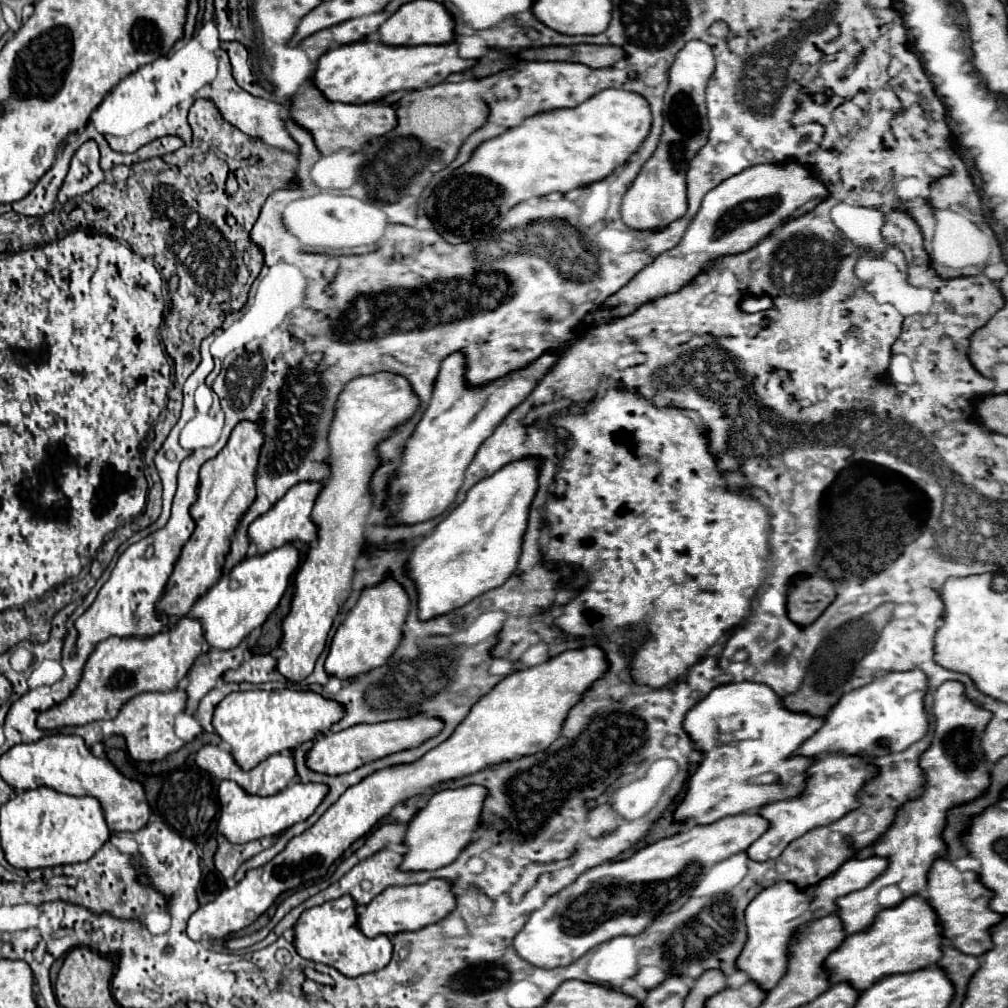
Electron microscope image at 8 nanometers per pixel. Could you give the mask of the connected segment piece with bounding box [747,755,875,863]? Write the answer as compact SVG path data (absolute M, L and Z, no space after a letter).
M821 755L817 757L805 777L805 787L803 793L793 797L793 799L779 799L777 803L767 803L761 807L759 815L769 821L769 829L747 849L747 857L751 861L769 861L777 859L783 849L797 837L805 835L807 831L815 827L829 825L837 819L841 819L847 811L855 809L857 803L857 793L865 783L875 775L875 767L861 757L849 757L849 755Z

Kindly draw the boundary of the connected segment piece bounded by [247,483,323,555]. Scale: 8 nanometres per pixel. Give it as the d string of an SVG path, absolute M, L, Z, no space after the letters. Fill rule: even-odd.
M299 483L295 487L291 487L265 515L257 517L249 529L247 529L247 535L249 535L249 543L253 543L257 547L257 555L265 555L277 547L283 547L287 543L297 543L297 541L303 541L303 543L313 543L317 539L317 527L313 525L311 521L311 509L313 509L313 503L315 503L315 497L319 495L321 491L321 483Z

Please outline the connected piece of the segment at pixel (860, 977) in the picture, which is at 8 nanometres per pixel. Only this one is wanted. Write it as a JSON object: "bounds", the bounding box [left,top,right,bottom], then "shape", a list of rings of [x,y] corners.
{"bounds":[823,895,941,993],"shape":[[[913,895],[903,899],[899,905],[883,909],[869,929],[847,935],[843,943],[827,955],[823,961],[823,969],[827,971],[827,981],[835,983],[849,983],[853,989],[863,993],[875,981],[895,975],[895,973],[909,973],[917,969],[933,967],[941,959],[941,927],[937,925],[935,911],[929,907],[923,895]]]}

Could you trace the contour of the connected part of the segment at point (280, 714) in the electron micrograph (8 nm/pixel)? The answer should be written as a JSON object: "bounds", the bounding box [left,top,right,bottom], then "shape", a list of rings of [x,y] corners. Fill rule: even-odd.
{"bounds":[211,691,343,771],"shape":[[[245,691],[229,693],[213,711],[211,725],[215,733],[229,743],[233,761],[249,771],[267,757],[281,753],[285,749],[295,749],[305,741],[313,741],[315,733],[325,733],[333,723],[343,717],[343,707],[331,699],[325,699],[313,691]]]}

